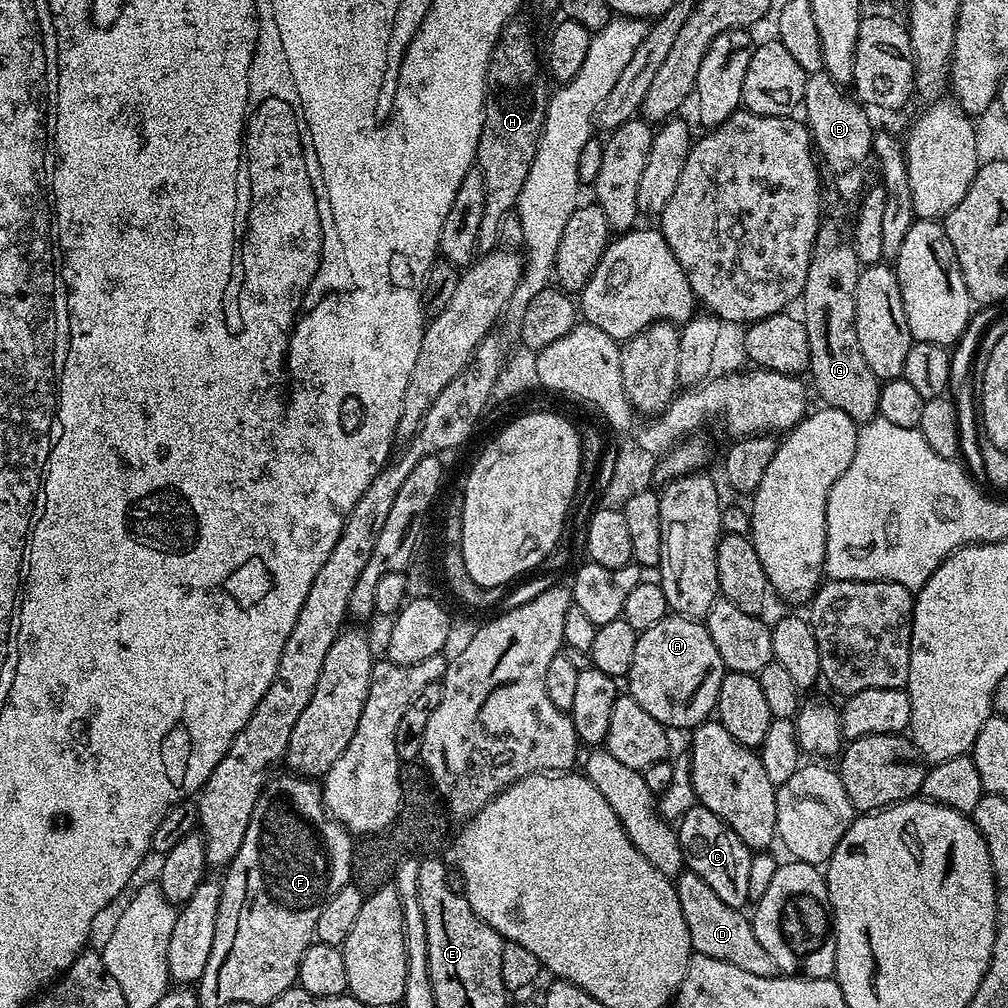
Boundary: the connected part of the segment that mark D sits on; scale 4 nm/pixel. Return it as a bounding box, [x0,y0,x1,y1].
[674,870,778,976]

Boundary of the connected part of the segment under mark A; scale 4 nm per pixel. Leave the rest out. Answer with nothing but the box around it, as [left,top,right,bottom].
[626,614,725,730]

